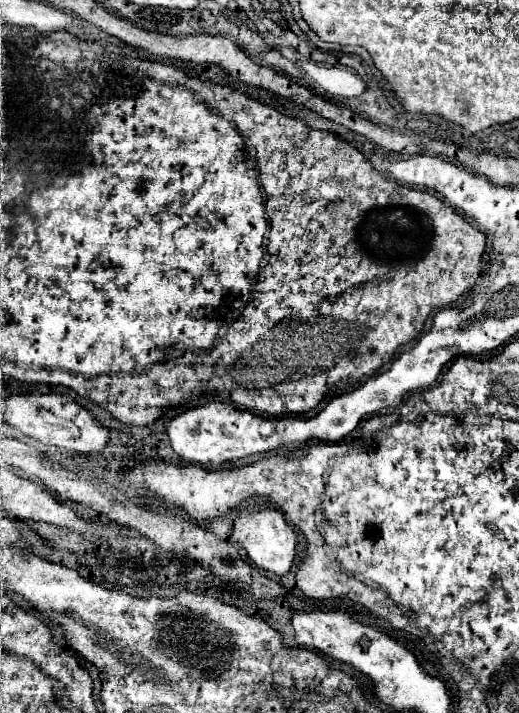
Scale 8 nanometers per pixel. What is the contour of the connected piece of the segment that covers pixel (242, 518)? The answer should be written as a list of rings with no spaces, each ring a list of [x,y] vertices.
[[[250,505],[242,509],[238,519],[234,519],[232,539],[244,547],[250,561],[260,569],[266,569],[276,575],[286,575],[296,565],[296,531],[286,523],[284,515],[278,509],[264,505]]]

